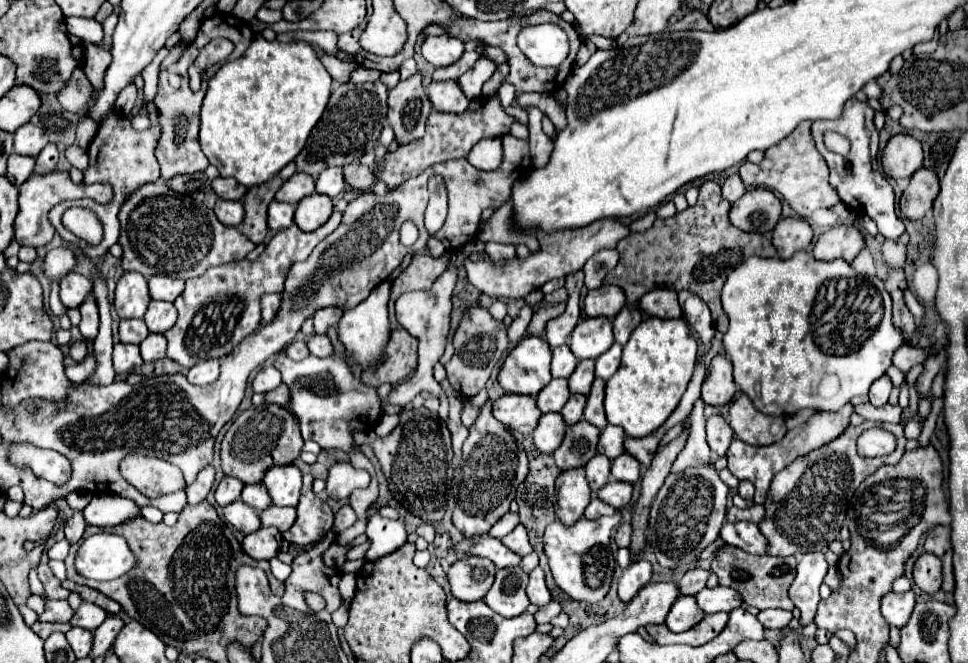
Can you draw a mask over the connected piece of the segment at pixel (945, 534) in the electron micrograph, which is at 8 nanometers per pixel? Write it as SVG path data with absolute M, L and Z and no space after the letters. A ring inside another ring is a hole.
M934 526L928 536L926 536L926 542L924 542L924 548L926 552L930 554L936 554L938 558L950 548L950 526Z

